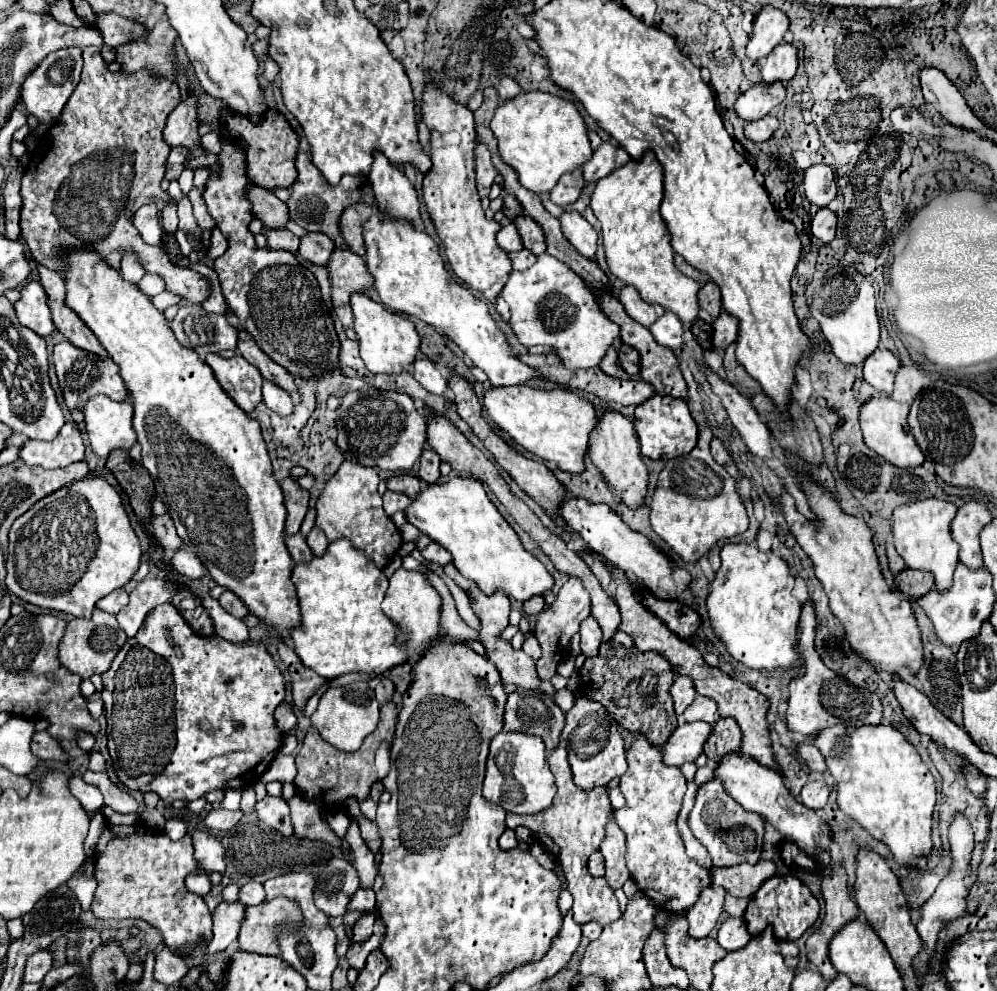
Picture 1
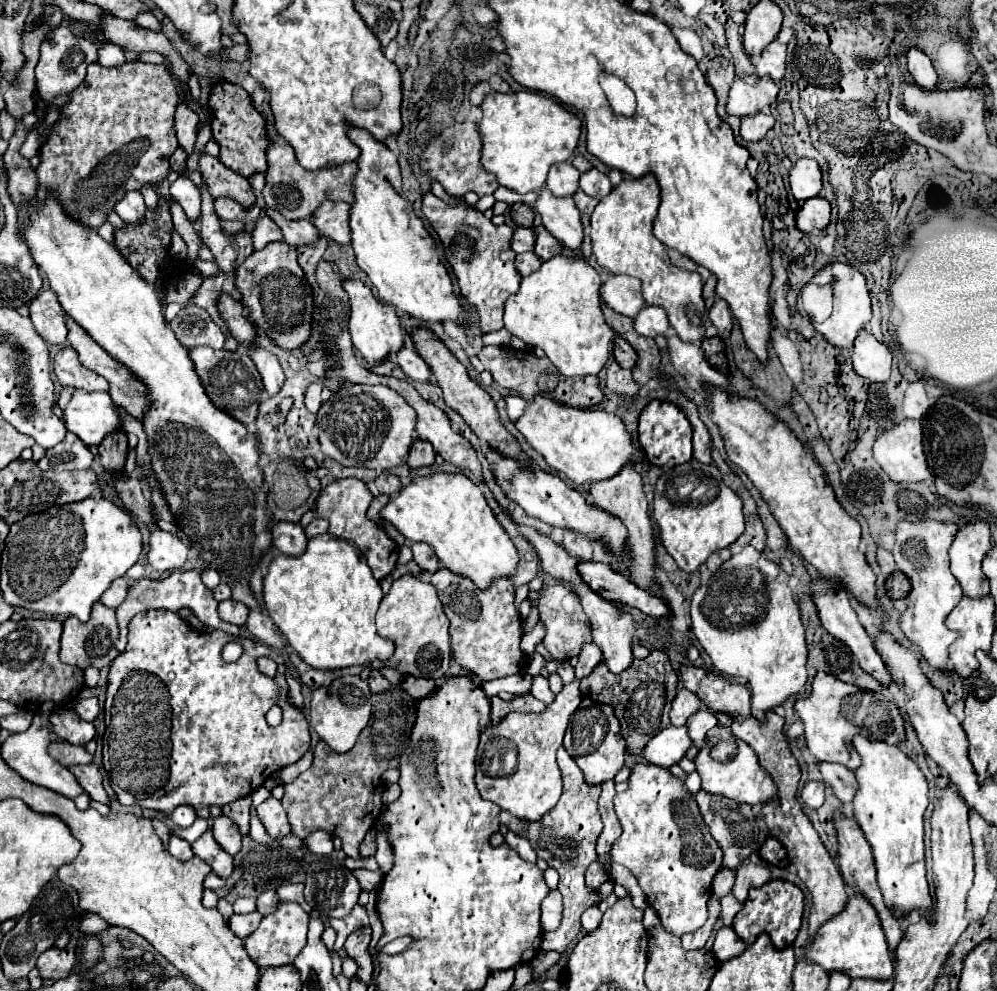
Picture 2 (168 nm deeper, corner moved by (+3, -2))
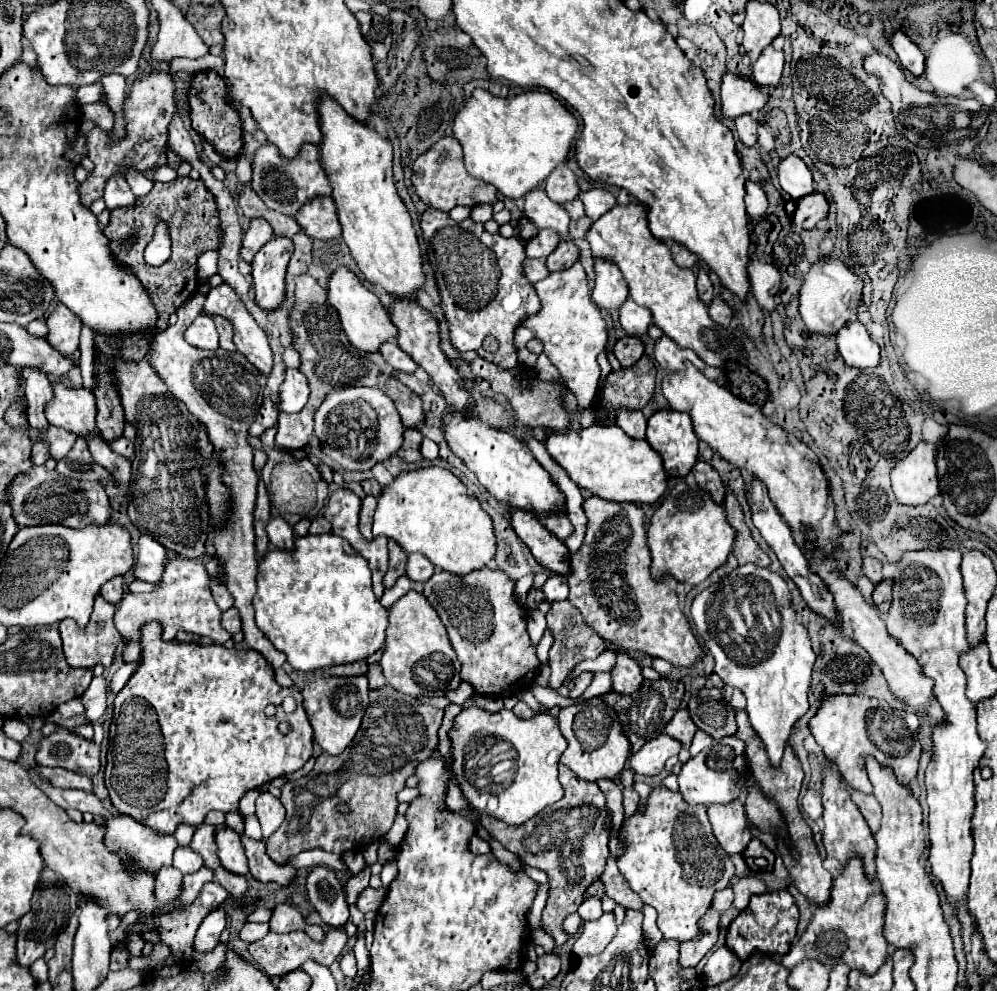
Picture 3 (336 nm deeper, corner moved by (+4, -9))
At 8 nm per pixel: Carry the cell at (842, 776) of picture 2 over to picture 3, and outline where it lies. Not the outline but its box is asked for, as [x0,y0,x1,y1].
[852,790,882,832]

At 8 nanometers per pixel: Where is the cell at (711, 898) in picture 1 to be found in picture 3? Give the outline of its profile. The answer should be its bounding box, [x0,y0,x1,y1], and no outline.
[680,908,720,968]

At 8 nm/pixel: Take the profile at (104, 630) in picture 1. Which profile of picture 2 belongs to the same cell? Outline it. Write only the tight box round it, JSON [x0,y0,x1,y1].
[59,603,119,669]

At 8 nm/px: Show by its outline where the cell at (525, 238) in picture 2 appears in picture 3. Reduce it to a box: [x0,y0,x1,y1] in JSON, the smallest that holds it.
[526,230,562,258]

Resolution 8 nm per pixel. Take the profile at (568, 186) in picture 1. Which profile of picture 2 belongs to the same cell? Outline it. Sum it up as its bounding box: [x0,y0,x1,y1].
[547,163,579,197]

